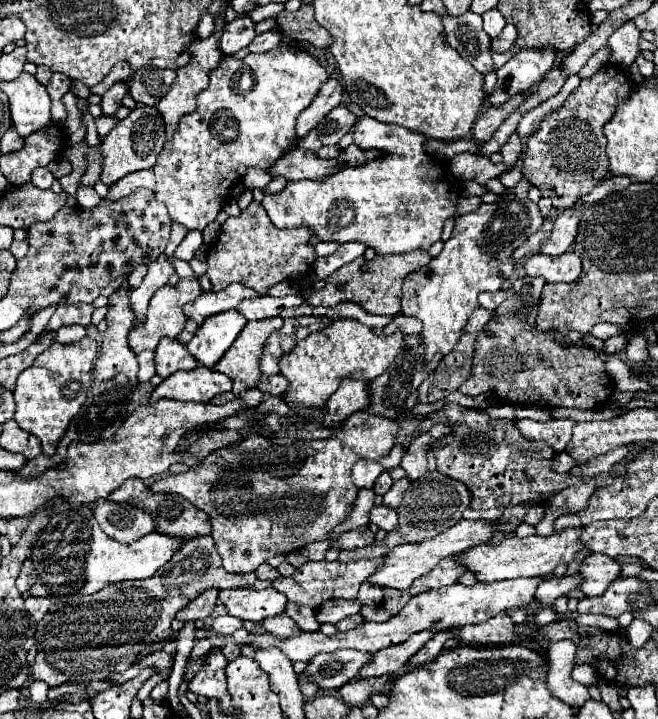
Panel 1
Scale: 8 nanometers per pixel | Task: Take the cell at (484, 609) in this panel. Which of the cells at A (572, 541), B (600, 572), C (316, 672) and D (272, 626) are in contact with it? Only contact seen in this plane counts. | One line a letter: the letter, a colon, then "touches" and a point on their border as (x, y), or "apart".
A: touches (509, 578)
B: apart
C: touches (343, 648)
D: touches (278, 637)

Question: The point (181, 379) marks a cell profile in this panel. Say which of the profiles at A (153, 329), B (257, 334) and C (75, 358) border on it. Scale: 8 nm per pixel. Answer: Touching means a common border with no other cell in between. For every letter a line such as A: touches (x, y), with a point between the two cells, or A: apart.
A: apart
B: touches (225, 375)
C: apart

